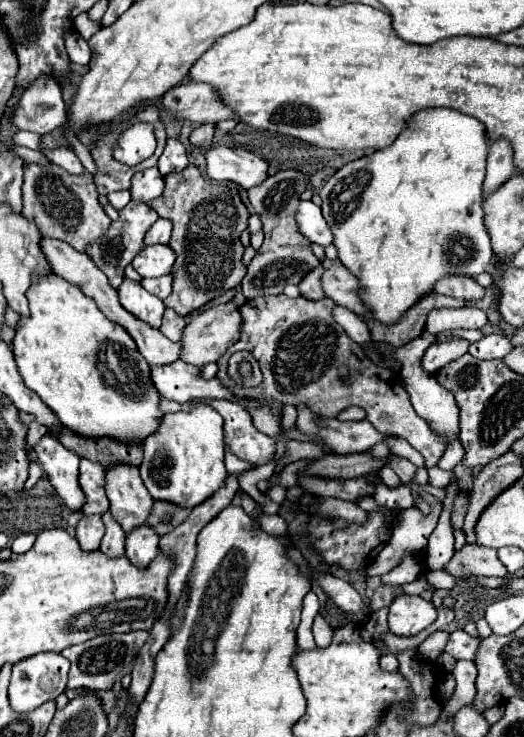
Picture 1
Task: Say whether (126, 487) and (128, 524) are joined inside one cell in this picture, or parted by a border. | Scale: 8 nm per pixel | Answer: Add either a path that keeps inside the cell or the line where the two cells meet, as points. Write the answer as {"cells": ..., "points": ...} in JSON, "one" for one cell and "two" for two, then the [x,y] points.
{"cells":"one","points":[[140,519]]}

